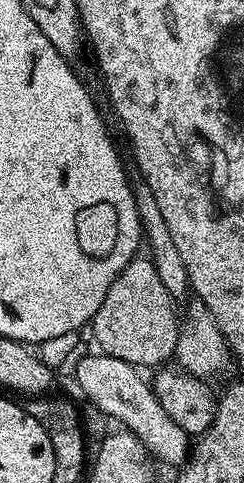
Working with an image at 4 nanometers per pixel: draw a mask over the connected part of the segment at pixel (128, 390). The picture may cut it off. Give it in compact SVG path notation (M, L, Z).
M102 352L94 353L85 355L75 366L75 382L83 389L86 401L104 410L108 419L119 418L118 425L137 435L150 451L152 459L160 458L167 466L182 467L189 457L189 436L177 425L173 416L161 408L152 383L139 375L142 374L140 367Z

